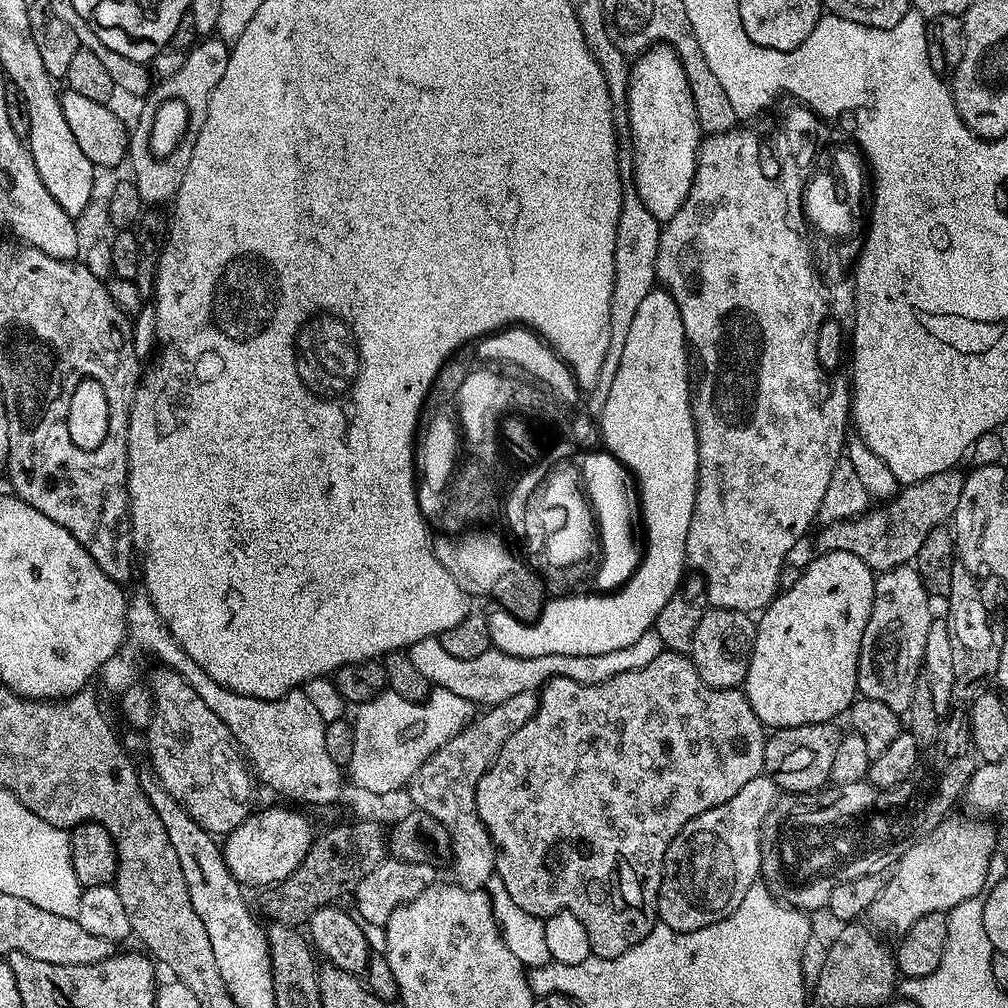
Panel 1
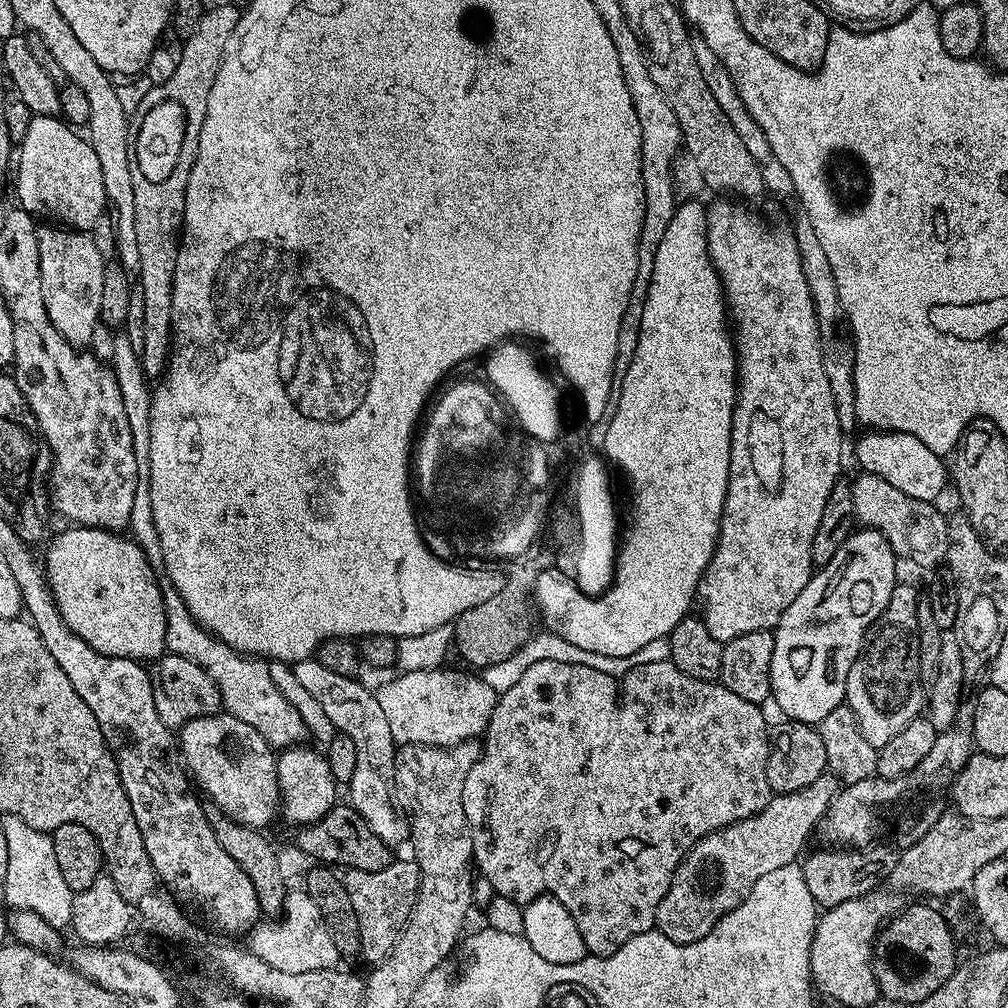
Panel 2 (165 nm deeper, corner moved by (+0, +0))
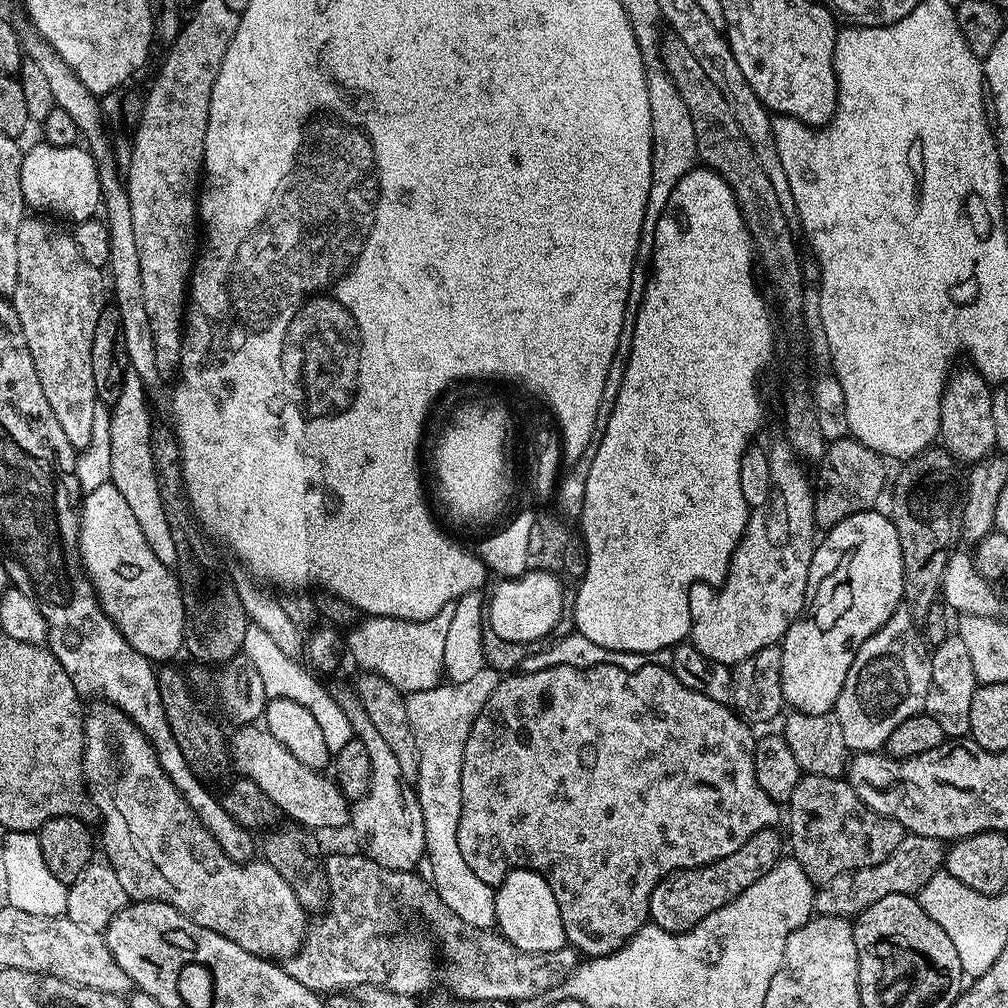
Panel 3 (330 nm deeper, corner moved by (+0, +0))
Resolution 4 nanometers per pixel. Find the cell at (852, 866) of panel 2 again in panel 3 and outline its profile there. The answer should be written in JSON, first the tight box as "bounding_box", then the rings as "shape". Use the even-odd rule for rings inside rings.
{"bounding_box":[786,775,906,886],"shape":[[[801,775],[798,786],[794,786],[794,794],[790,794],[790,798],[786,802],[786,824],[788,820],[788,836],[786,832],[786,840],[792,843],[791,859],[797,860],[802,866],[802,870],[811,878],[813,885],[819,886],[830,882],[830,878],[838,878],[838,874],[846,874],[850,870],[862,870],[866,866],[878,866],[878,862],[886,862],[886,858],[890,858],[890,854],[894,854],[894,850],[898,850],[898,842],[902,842],[906,835],[904,827],[898,822],[894,822],[894,818],[878,814],[874,810],[870,810],[858,798],[858,794],[854,794],[854,790],[847,782],[847,779],[837,778],[834,776],[809,776]]]}

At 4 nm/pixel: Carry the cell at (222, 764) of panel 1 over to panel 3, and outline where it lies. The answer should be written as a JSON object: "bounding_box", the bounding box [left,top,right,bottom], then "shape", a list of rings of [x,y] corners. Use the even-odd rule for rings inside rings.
{"bounding_box":[230,726,350,830],"shape":[[[240,726],[235,730],[237,732],[230,736],[230,760],[235,771],[237,768],[243,779],[254,782],[283,815],[285,812],[292,819],[289,821],[309,830],[340,828],[349,823],[350,802],[331,775],[302,766],[302,762],[263,726]]]}

